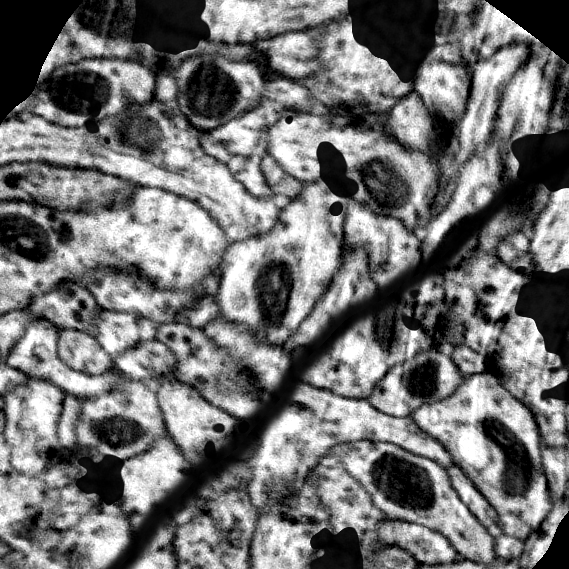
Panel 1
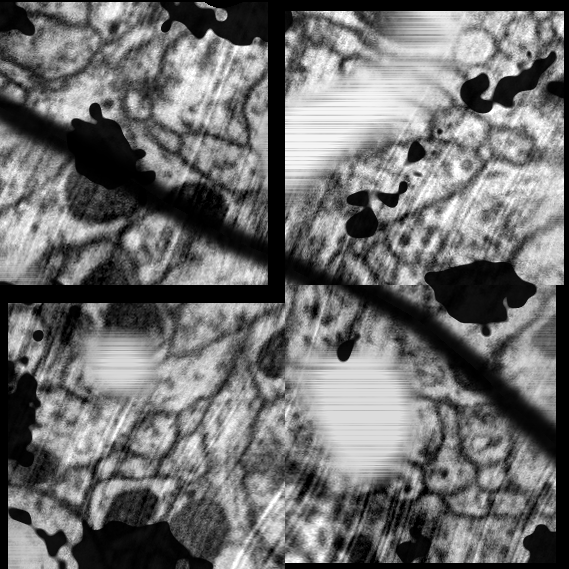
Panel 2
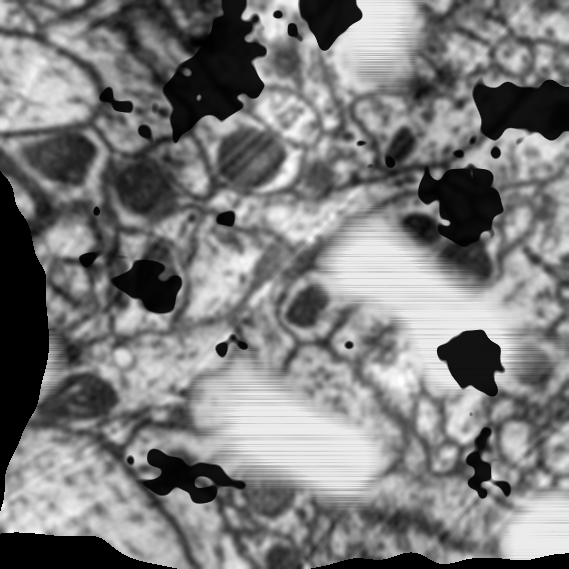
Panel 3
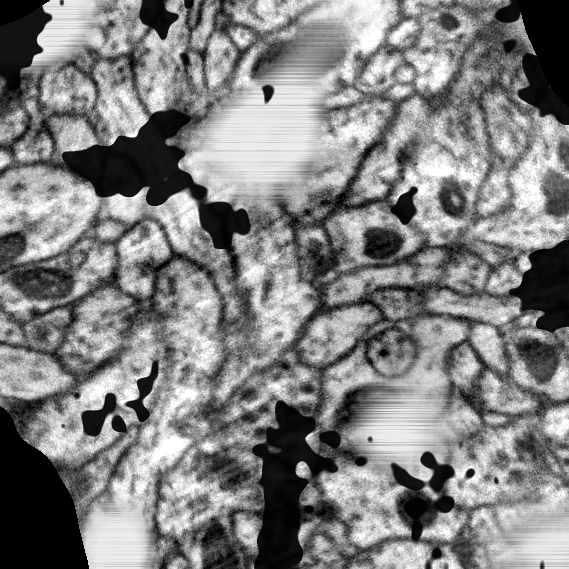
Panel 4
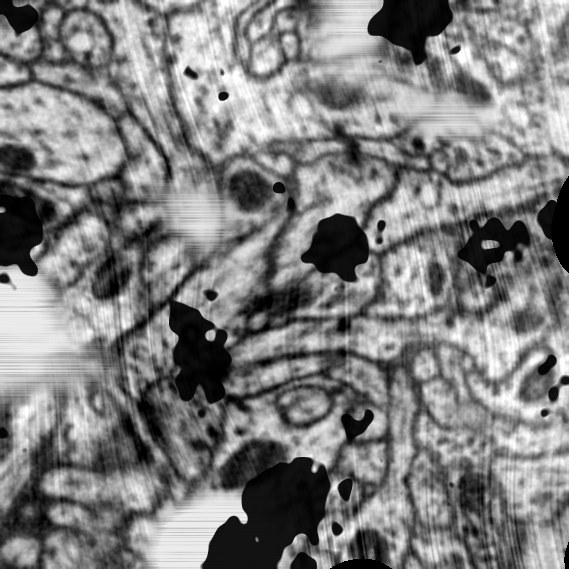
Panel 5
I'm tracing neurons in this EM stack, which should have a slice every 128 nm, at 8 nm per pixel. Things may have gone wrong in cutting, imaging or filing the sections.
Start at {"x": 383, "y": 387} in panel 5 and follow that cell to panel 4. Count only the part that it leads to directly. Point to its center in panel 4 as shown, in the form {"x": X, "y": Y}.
{"x": 398, "y": 304}

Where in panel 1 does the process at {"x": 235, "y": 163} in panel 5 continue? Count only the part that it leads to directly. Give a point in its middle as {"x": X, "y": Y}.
{"x": 430, "y": 375}

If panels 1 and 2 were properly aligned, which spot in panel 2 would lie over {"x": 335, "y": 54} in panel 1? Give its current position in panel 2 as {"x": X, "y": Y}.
{"x": 52, "y": 450}

